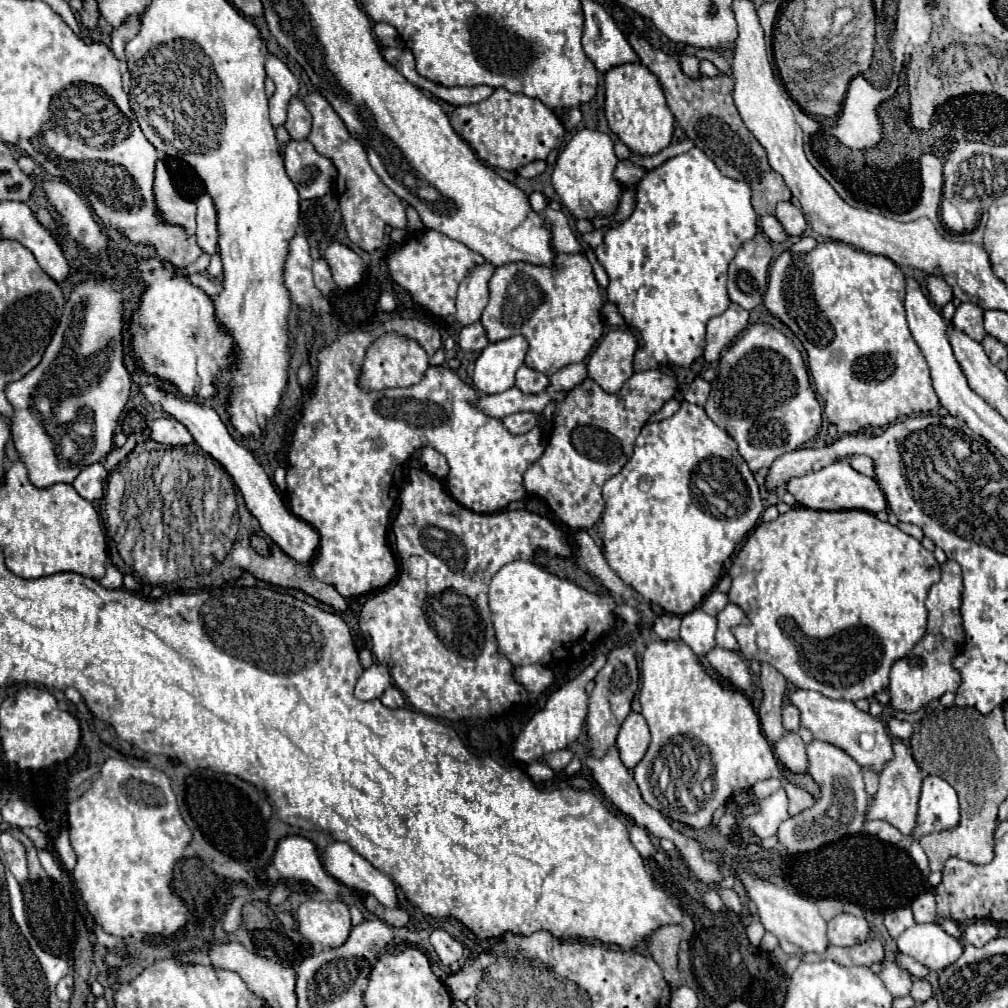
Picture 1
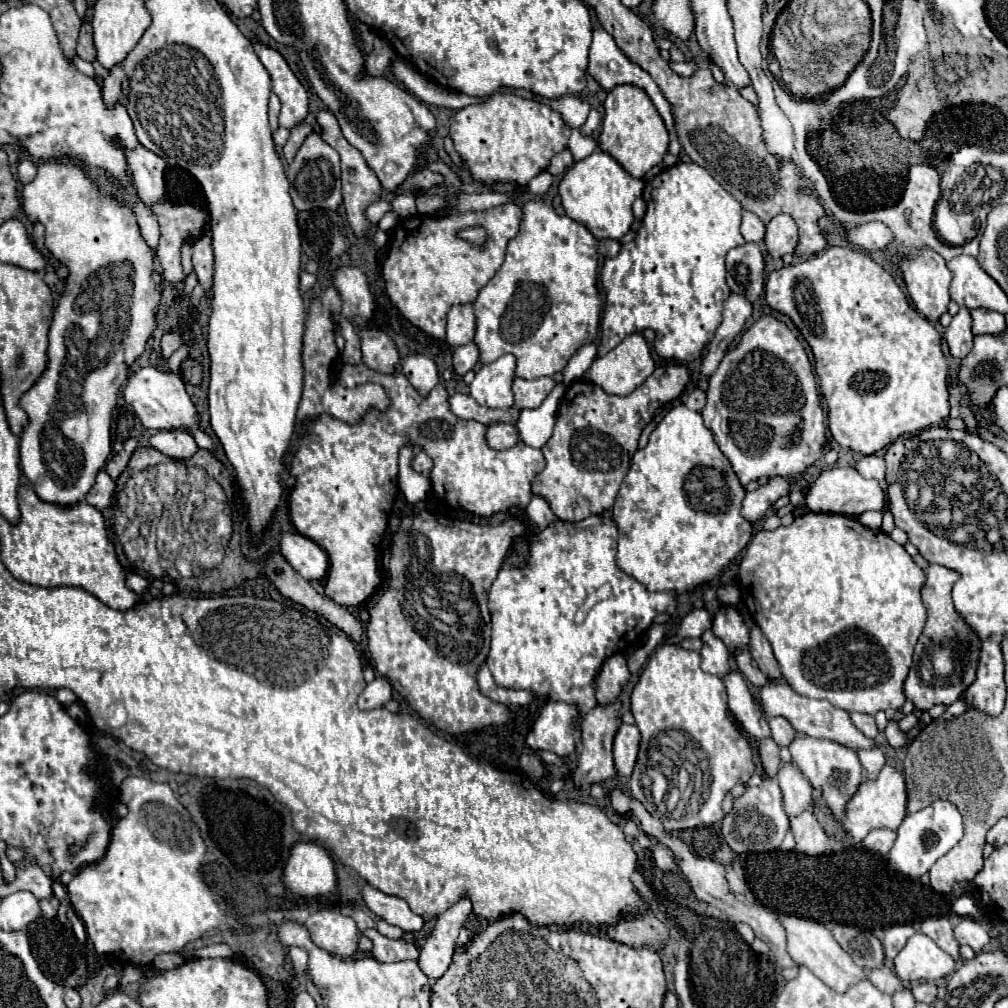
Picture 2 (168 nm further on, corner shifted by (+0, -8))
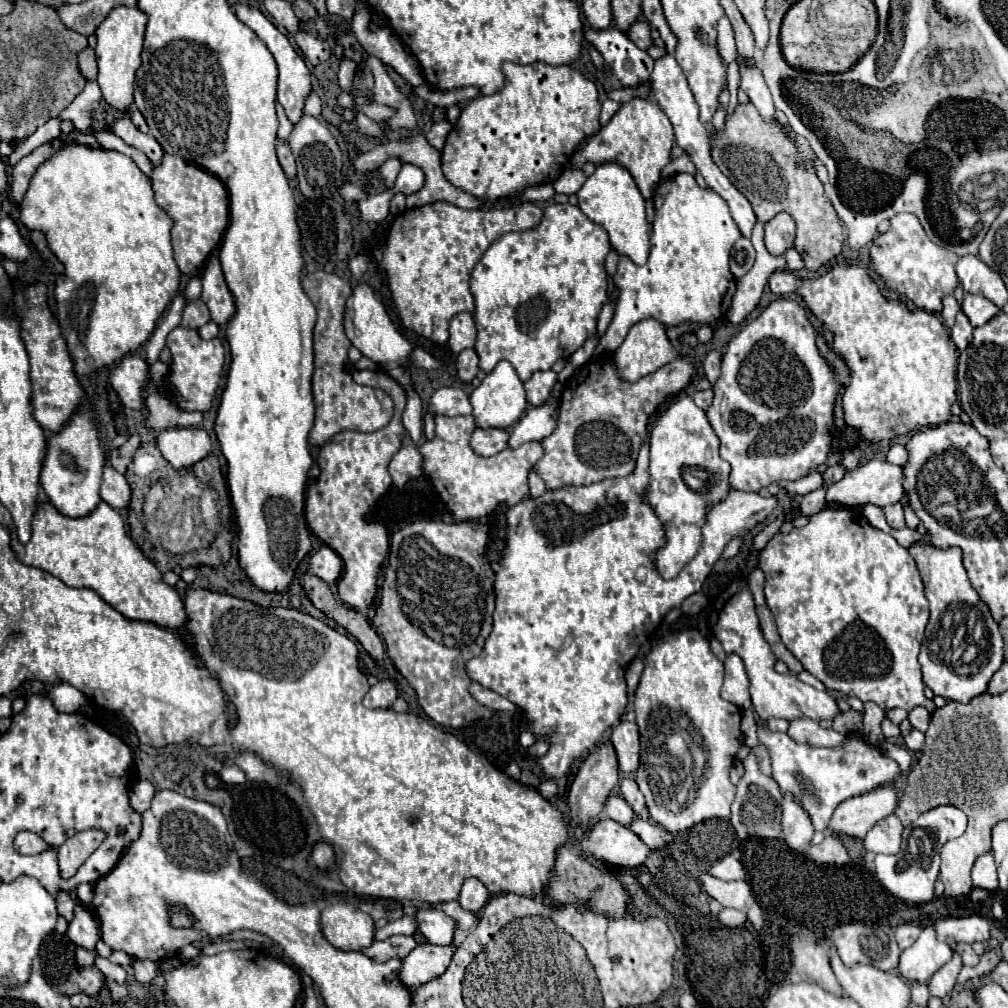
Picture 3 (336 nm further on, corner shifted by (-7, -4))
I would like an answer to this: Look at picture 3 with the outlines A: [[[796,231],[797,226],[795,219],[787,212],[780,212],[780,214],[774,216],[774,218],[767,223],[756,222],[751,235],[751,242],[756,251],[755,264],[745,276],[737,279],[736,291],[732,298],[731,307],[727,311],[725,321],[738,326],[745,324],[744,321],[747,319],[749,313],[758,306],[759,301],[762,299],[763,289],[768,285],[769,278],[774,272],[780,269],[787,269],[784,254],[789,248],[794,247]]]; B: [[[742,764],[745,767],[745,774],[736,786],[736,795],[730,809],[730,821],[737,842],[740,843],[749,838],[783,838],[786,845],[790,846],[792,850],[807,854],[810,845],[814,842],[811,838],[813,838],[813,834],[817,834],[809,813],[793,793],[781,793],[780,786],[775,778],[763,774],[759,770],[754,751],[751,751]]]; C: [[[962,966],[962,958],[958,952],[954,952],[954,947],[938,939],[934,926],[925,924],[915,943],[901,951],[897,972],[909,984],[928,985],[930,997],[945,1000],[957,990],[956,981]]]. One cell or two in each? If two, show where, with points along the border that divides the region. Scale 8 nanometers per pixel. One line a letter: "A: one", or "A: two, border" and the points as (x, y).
A: two, border (764, 223), (764, 246), (774, 255), (783, 255)
B: two, border (784, 793), (780, 803), (780, 824), (783, 837)
C: two, border (954, 952), (928, 980), (928, 984)

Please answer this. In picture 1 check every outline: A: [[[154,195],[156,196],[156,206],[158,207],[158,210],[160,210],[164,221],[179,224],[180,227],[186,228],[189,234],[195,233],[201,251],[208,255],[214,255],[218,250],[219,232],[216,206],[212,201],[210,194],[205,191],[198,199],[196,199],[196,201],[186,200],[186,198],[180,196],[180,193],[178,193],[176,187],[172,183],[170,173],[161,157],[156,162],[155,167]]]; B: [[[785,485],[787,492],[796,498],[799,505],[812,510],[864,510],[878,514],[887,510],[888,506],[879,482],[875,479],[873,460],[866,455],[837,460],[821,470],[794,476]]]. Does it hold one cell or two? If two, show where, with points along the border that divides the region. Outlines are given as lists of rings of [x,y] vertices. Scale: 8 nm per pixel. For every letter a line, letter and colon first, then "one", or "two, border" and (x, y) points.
A: two, border (195, 201), (195, 217), (195, 232)
B: two, border (848, 459), (849, 464), (854, 469), (874, 477)

